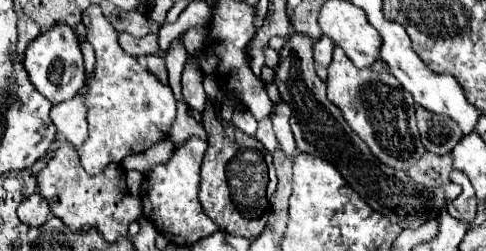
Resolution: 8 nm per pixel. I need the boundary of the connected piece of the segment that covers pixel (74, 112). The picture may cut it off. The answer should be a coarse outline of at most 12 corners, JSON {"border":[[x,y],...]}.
{"border":[[87,87],[55,103],[51,119],[61,137],[81,147],[87,137]]}

